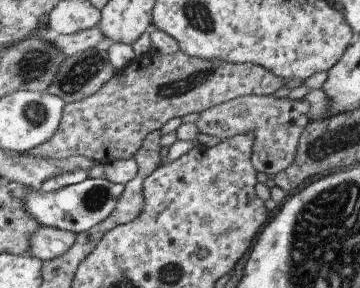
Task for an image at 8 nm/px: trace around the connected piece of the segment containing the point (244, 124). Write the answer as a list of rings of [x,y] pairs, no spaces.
[[[249,95],[203,111],[194,124],[201,134],[216,136],[221,141],[233,138],[235,135],[253,135],[252,167],[257,172],[263,172],[272,178],[279,171],[292,165],[300,134],[310,122],[307,118],[308,112],[308,104],[303,102],[303,98],[289,100],[287,97],[280,99],[272,95]]]

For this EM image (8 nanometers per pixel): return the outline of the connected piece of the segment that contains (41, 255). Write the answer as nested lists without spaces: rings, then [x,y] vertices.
[[[42,225],[29,237],[27,254],[42,262],[59,258],[73,246],[75,236],[72,232]]]

